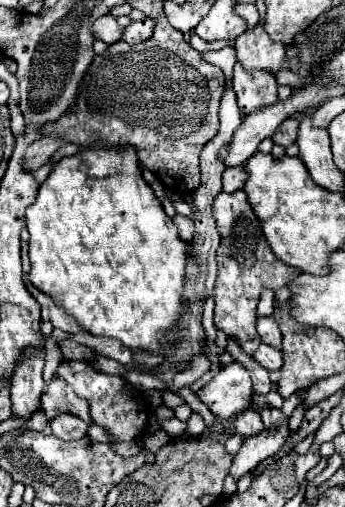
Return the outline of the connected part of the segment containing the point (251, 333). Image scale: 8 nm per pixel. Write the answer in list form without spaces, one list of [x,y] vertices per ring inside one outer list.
[[[221,191],[213,201],[213,217],[217,221],[217,231],[221,235],[221,245],[217,249],[217,281],[215,281],[215,327],[223,333],[229,333],[241,349],[253,353],[261,339],[255,333],[255,309],[259,303],[261,289],[277,289],[275,285],[289,285],[301,271],[289,265],[283,265],[267,245],[263,237],[259,219],[253,213],[253,207],[245,191],[225,193]]]

